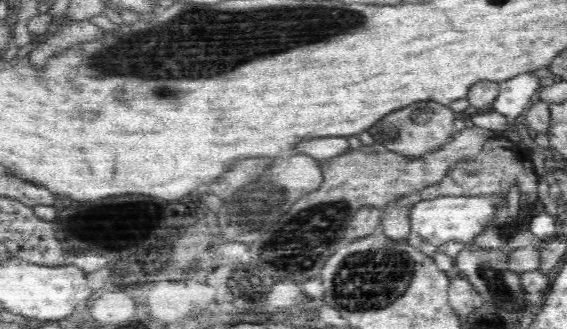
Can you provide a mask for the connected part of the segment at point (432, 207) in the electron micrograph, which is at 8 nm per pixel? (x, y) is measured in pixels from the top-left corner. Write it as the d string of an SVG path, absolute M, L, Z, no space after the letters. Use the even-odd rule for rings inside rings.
M494 193L482 196L439 196L432 200L421 200L408 212L410 228L422 240L436 247L450 240L467 245L474 236L482 234L484 228L490 228L490 224L496 220L498 206L500 198L494 196Z

